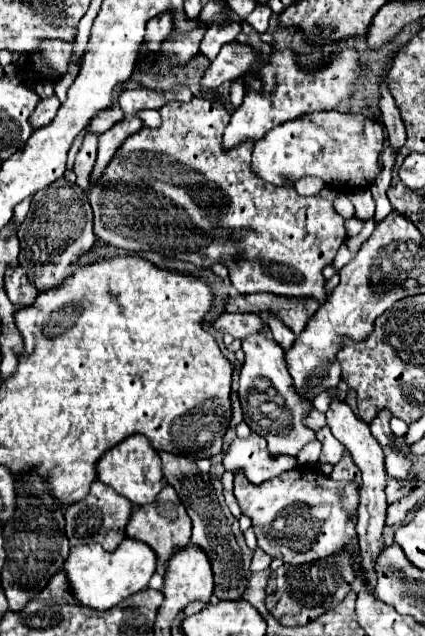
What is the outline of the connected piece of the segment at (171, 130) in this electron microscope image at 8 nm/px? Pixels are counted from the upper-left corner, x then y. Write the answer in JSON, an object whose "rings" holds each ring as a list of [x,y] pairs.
{"rings":[[[209,96],[205,98],[193,98],[189,104],[181,104],[181,102],[167,102],[161,110],[161,118],[163,124],[159,128],[147,128],[143,126],[139,132],[131,134],[121,146],[119,152],[115,152],[115,160],[111,160],[111,164],[107,164],[107,168],[103,170],[103,180],[99,180],[99,184],[89,184],[91,176],[93,176],[93,166],[95,166],[95,150],[79,150],[79,156],[75,160],[75,174],[77,180],[75,184],[79,184],[79,188],[89,192],[91,198],[91,206],[93,206],[93,214],[95,214],[95,236],[105,240],[111,246],[129,250],[129,252],[161,252],[169,258],[175,260],[183,260],[183,262],[191,262],[199,268],[211,268],[215,262],[221,262],[229,268],[229,274],[233,276],[233,286],[239,290],[239,294],[253,294],[253,292],[273,292],[273,294],[281,294],[281,296],[313,296],[317,300],[325,300],[325,278],[321,274],[321,270],[325,266],[329,266],[339,250],[339,246],[345,242],[347,234],[345,234],[345,226],[343,226],[343,218],[335,212],[333,202],[321,198],[321,196],[301,196],[297,194],[293,184],[285,184],[285,186],[273,186],[267,184],[265,180],[257,178],[251,172],[251,150],[253,150],[253,142],[245,142],[239,144],[235,150],[223,152],[221,150],[221,134],[225,130],[225,126],[229,124],[231,114],[223,108],[221,102],[213,102]]]}

